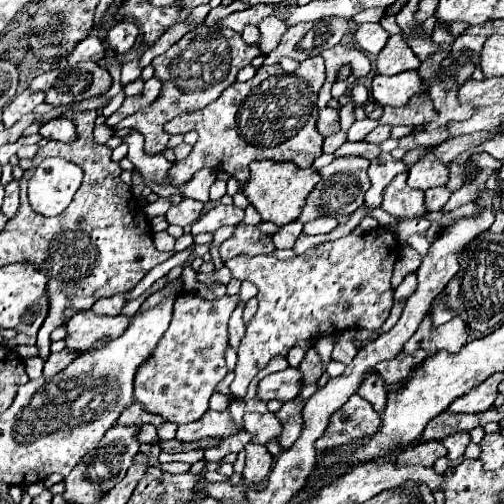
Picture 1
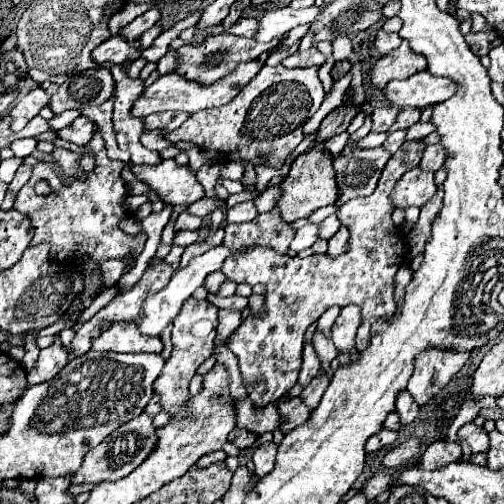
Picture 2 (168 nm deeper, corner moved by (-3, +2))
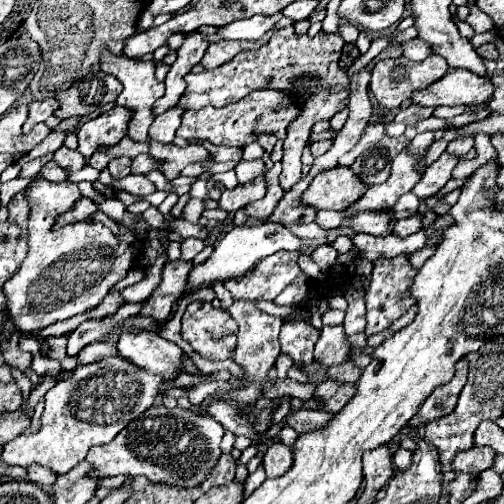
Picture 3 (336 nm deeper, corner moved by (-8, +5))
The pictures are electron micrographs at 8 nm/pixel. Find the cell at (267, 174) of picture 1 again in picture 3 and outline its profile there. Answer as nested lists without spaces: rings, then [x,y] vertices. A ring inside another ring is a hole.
[[[338,166],[328,172],[320,172],[308,190],[304,192],[304,204],[310,204],[318,210],[346,210],[360,200],[368,186],[346,166]]]

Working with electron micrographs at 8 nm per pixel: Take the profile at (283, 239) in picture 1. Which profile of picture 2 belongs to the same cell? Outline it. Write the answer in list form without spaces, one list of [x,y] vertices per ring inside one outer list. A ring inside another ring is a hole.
[[[328,205],[326,207],[322,207],[311,214],[309,221],[314,224],[319,224],[328,216],[336,214],[337,210],[338,207],[336,205]]]

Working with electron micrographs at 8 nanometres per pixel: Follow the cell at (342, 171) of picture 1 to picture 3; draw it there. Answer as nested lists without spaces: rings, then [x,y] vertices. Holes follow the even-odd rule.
[[[384,136],[376,146],[372,146],[362,156],[358,156],[358,160],[352,164],[352,170],[368,186],[380,184],[390,176],[392,158],[396,154],[400,154],[406,146],[408,146],[408,138],[406,136],[398,136],[398,138]]]

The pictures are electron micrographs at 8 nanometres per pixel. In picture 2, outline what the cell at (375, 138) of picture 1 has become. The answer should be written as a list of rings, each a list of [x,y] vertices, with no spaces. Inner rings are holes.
[[[403,107],[403,113],[397,117],[397,121],[389,127],[389,133],[391,131],[397,131],[397,129],[409,129],[413,123],[417,123],[421,117],[421,111],[417,111],[415,107]]]

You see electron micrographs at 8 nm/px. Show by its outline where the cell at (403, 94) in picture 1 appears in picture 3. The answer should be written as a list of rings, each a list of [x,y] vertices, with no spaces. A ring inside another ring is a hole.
[[[452,70],[448,76],[428,86],[424,92],[414,92],[412,102],[420,106],[476,106],[492,98],[494,84],[488,76],[478,76],[468,70]]]

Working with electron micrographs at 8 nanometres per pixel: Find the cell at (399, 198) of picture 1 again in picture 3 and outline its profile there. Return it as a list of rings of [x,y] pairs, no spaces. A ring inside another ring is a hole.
[[[444,152],[430,168],[426,168],[422,180],[414,186],[412,192],[414,192],[418,198],[428,198],[428,196],[440,192],[440,190],[444,188],[444,184],[452,178],[452,170],[454,170],[454,166],[458,164],[458,160],[460,160],[460,158],[456,158],[454,154]]]

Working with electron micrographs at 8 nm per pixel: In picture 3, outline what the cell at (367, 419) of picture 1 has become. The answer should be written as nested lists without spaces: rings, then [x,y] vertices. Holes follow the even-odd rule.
[[[396,448],[394,452],[394,466],[396,470],[408,470],[412,466],[412,454],[406,448]]]

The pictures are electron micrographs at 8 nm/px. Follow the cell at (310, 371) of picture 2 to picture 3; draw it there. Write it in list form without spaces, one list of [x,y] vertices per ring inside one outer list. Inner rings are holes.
[[[324,326],[320,340],[316,344],[314,350],[314,358],[324,364],[324,366],[332,366],[332,364],[340,364],[344,360],[350,358],[350,342],[346,340],[346,332],[344,326]]]

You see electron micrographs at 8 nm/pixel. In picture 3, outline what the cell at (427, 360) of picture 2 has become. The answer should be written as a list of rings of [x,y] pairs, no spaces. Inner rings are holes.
[[[464,358],[456,364],[454,378],[448,384],[436,388],[436,392],[432,392],[432,396],[428,396],[428,400],[424,400],[424,404],[420,406],[420,410],[416,412],[416,416],[412,416],[412,420],[408,424],[410,426],[428,424],[428,422],[438,420],[442,416],[448,416],[458,402],[460,390],[466,384],[466,376],[468,376],[468,362]]]

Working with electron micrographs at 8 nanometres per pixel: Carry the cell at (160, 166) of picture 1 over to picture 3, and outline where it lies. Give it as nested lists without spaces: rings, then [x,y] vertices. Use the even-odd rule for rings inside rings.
[[[104,50],[102,56],[100,56],[100,70],[102,72],[108,72],[112,76],[116,76],[122,84],[124,84],[124,90],[122,94],[118,96],[118,104],[120,106],[126,106],[126,108],[134,108],[134,116],[130,120],[130,128],[128,128],[128,136],[136,142],[146,142],[148,138],[148,128],[150,124],[154,122],[154,114],[152,114],[152,104],[164,96],[164,84],[160,84],[156,78],[154,78],[154,66],[156,62],[142,62],[138,58],[128,58],[124,54],[110,54],[110,50]]]

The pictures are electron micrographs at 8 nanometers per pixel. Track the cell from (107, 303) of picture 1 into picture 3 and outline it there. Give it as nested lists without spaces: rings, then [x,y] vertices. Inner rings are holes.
[[[186,260],[166,262],[164,272],[162,272],[162,282],[146,300],[146,306],[142,308],[140,314],[152,316],[156,320],[166,318],[170,314],[172,304],[184,294],[190,270],[192,270],[192,262],[186,262]]]

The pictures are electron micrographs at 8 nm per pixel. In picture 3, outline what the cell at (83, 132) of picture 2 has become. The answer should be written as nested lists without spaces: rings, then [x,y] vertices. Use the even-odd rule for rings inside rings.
[[[116,106],[102,116],[86,122],[78,130],[78,152],[90,160],[90,156],[96,152],[96,148],[102,146],[114,146],[118,144],[126,132],[128,132],[128,122],[132,118],[132,110]]]

